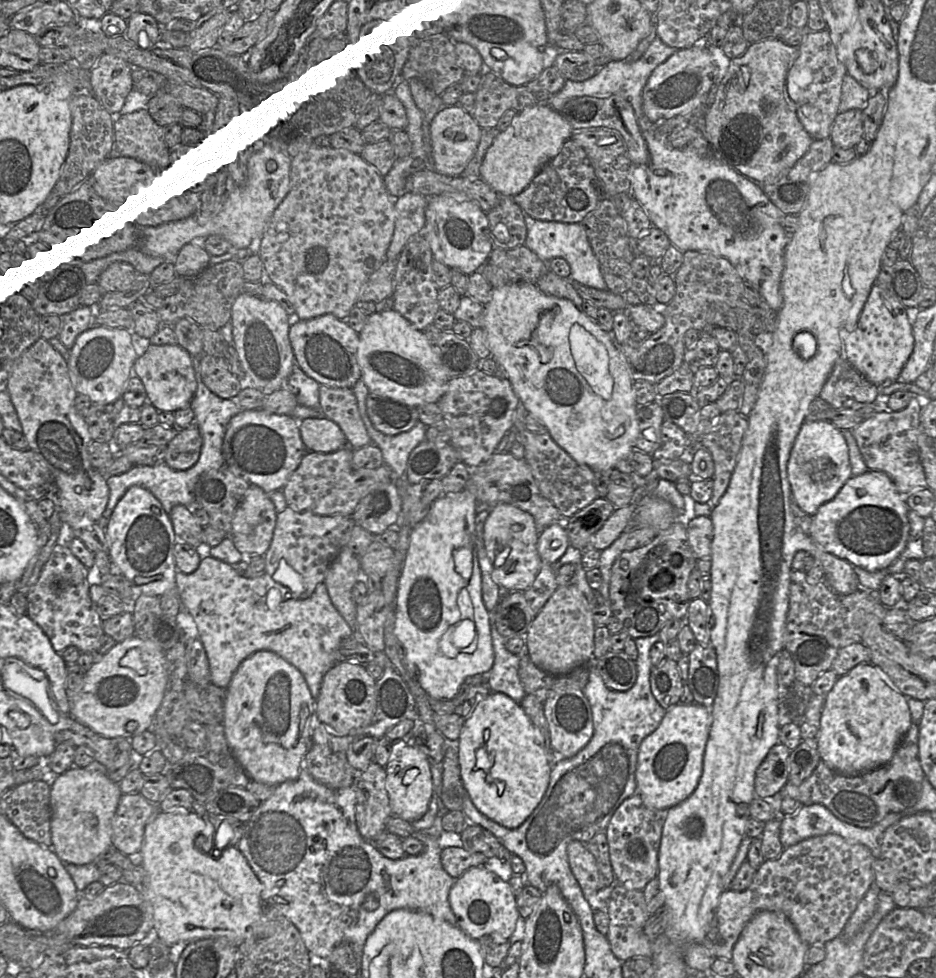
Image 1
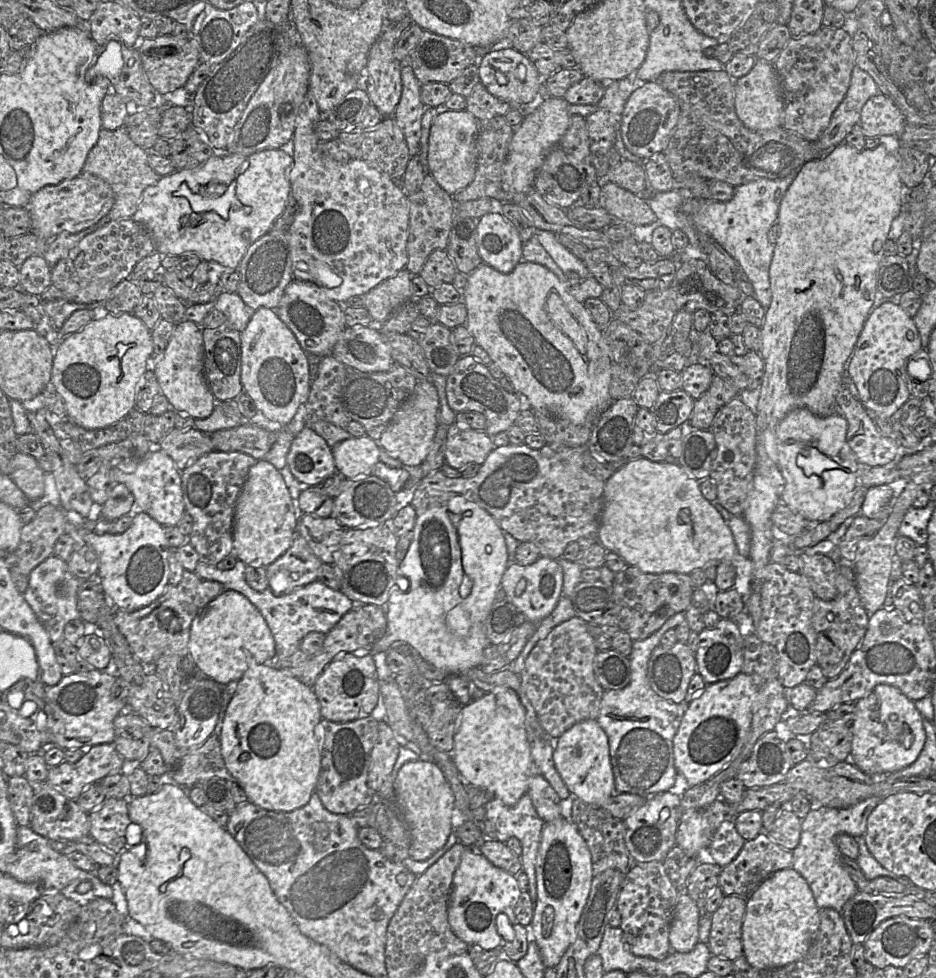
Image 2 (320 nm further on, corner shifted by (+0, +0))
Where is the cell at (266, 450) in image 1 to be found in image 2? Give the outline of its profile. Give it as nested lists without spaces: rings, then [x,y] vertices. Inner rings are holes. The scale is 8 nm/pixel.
[[[306,425],[291,442],[286,466],[304,487],[315,486],[337,472],[332,448]]]

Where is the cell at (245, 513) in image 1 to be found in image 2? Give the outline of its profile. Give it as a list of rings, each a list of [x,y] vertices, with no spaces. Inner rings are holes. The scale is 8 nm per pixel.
[[[257,460],[235,503],[233,555],[246,565],[266,568],[290,548],[296,533],[297,515],[281,473],[270,462]]]

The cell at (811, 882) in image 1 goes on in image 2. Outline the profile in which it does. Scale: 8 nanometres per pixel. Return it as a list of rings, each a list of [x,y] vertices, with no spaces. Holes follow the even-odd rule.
[[[725,896],[719,908],[711,915],[707,944],[712,955],[735,961],[743,955],[742,924],[746,898]]]

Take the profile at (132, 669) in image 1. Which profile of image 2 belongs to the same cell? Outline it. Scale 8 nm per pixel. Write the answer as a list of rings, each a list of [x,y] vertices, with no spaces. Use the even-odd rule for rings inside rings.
[[[92,669],[87,673],[65,675],[54,686],[44,686],[46,705],[51,711],[47,716],[47,729],[51,731],[51,744],[63,750],[113,743],[115,718],[123,712],[125,702],[112,695],[115,677],[103,670]]]

